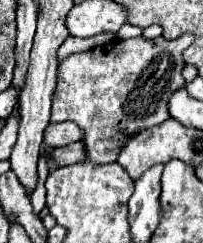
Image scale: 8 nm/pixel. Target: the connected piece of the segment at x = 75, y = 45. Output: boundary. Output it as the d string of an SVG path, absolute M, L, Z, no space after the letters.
M99 34L99 36L93 36L93 38L75 38L75 36L69 36L63 46L57 50L57 58L59 62L63 58L67 58L69 54L75 54L75 52L85 52L85 50L91 50L95 46L101 46L105 42L111 42L115 38L115 34Z

